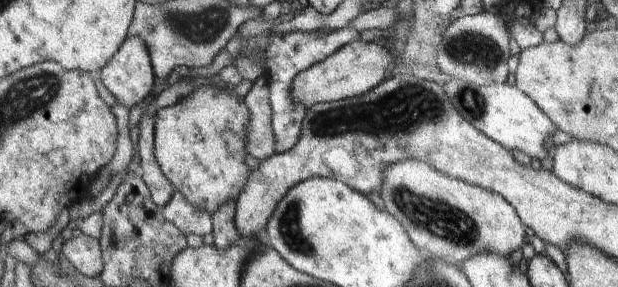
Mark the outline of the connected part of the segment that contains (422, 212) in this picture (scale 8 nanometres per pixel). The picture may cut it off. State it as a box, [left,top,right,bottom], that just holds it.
[380,159,526,266]

